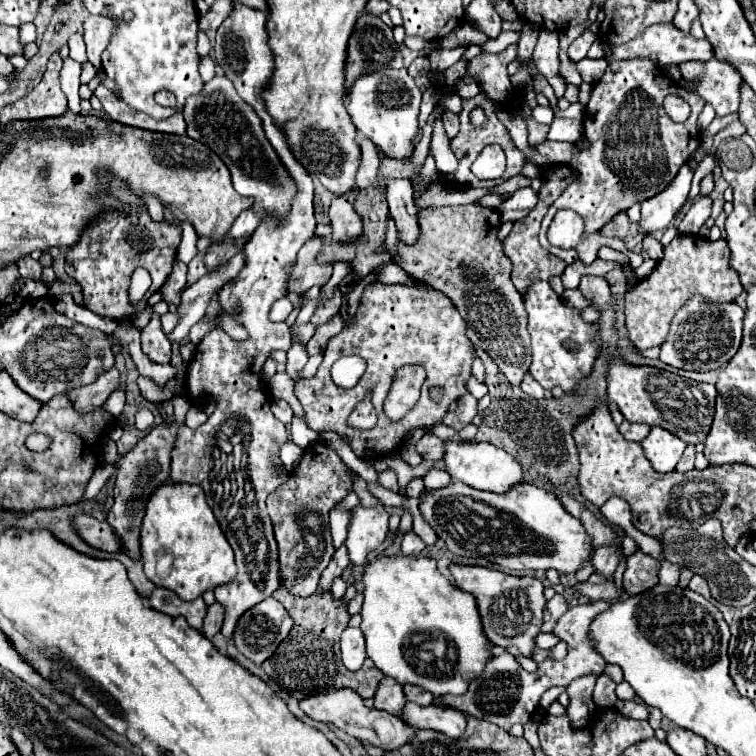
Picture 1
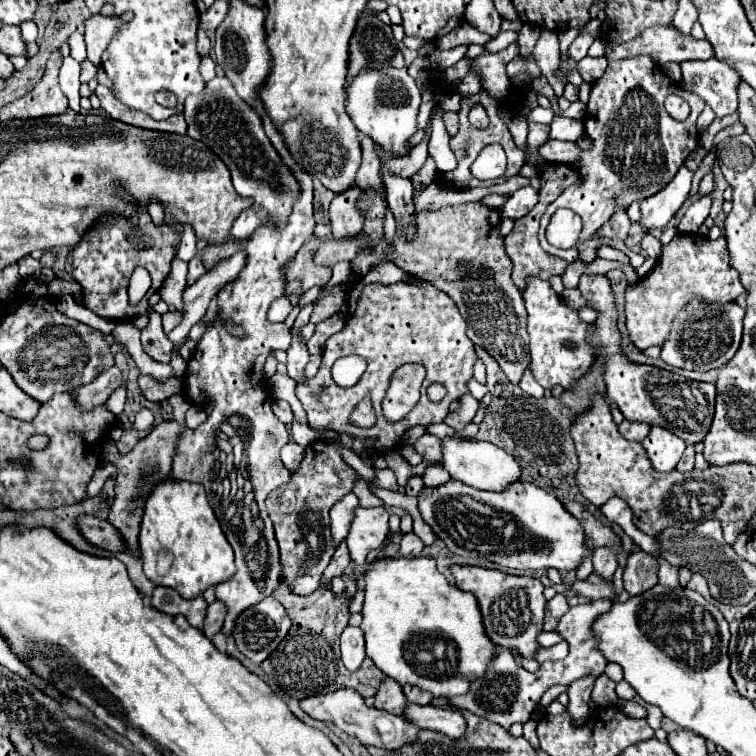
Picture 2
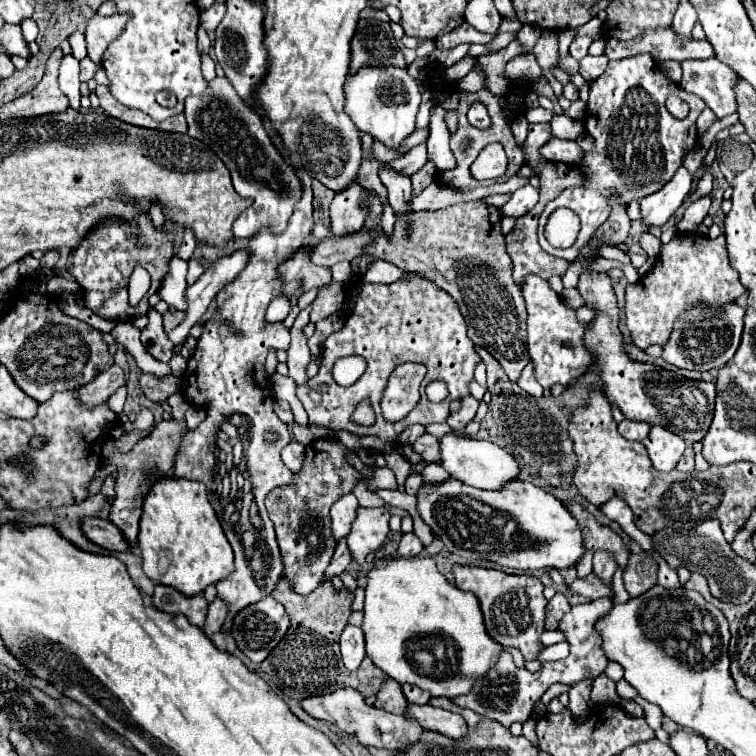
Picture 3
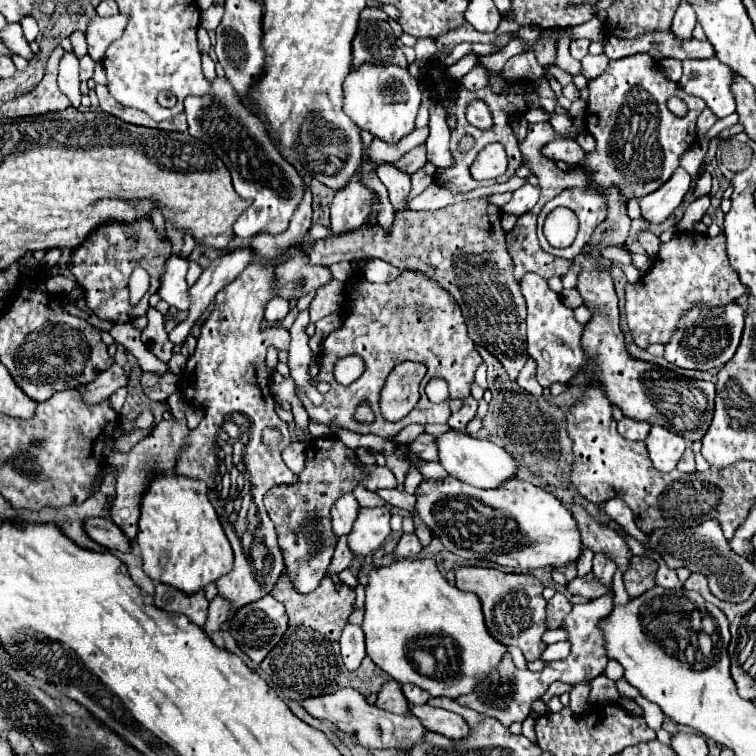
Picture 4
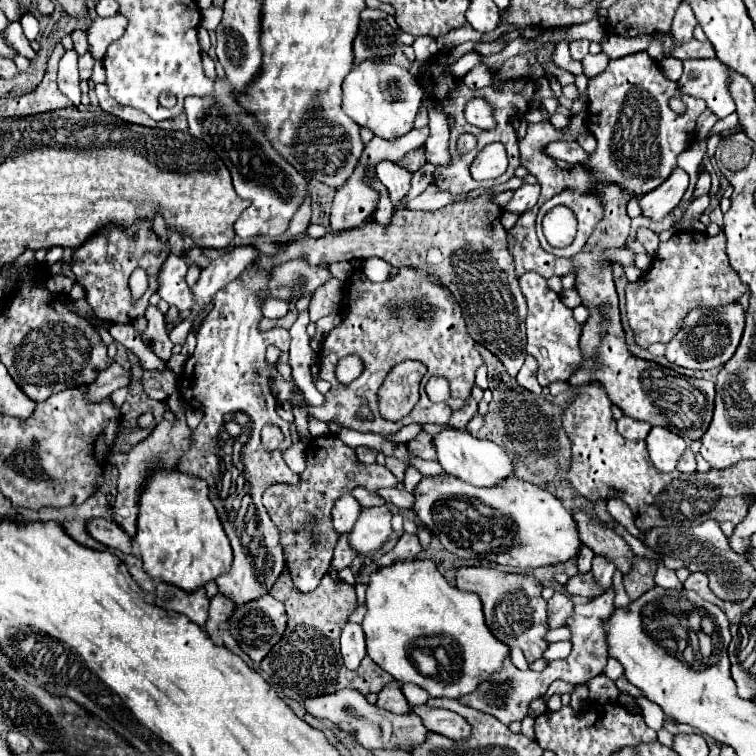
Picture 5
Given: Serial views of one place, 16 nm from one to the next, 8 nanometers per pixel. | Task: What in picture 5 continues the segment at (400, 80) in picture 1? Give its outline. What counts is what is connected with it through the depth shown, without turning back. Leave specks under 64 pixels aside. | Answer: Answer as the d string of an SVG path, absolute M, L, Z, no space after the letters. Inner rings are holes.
M364 62L350 70L344 84L344 112L360 126L372 130L374 136L396 140L414 128L414 118L422 102L422 88L418 80L404 68L392 64Z

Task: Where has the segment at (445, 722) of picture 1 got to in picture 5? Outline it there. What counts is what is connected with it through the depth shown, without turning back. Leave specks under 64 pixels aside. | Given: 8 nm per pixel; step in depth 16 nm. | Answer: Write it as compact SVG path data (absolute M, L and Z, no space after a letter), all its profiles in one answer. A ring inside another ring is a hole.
M414 706L412 712L420 716L422 724L438 734L444 734L452 740L464 740L470 736L470 724L456 712L442 710L442 708L430 708L430 706Z

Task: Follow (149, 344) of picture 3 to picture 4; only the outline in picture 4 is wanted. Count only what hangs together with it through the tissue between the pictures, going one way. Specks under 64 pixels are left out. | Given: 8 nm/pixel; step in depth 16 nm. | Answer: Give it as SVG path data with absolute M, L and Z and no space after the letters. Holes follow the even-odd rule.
M148 308L146 316L148 316L148 326L142 330L142 342L158 360L168 362L174 344L168 340L168 334L164 330L164 318L156 308Z

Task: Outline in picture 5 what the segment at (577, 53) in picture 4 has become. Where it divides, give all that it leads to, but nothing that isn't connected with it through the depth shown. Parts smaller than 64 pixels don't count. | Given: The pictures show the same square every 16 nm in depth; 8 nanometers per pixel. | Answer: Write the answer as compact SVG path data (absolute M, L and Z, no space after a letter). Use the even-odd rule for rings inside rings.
M574 40L574 42L570 42L570 54L572 54L572 58L574 60L582 60L588 54L588 46L590 46L588 40Z

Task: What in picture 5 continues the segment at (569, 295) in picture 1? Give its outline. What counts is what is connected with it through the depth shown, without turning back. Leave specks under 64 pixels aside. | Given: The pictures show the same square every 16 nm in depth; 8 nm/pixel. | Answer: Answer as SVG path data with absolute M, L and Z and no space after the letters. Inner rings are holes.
M572 288L572 290L562 290L560 292L560 298L562 298L562 302L568 306L568 308L576 308L576 306L580 306L582 304L582 298L580 298L580 294Z

